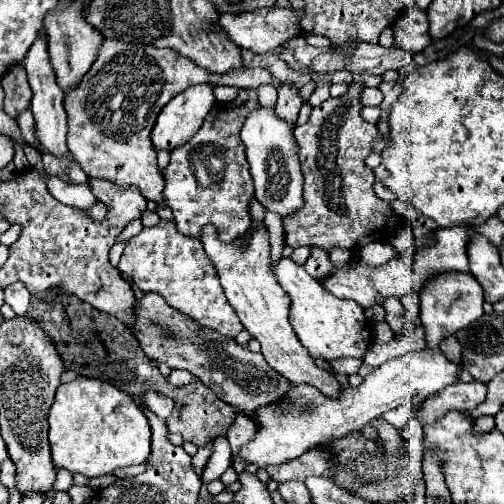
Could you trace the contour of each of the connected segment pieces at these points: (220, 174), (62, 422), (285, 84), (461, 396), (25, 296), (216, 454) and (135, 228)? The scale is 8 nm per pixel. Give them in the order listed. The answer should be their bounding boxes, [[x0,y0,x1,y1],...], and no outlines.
[[164,89,256,241],[48,377,150,477],[276,81,302,123],[418,383,486,425],[4,283,30,315],[202,436,232,483],[116,219,143,241]]

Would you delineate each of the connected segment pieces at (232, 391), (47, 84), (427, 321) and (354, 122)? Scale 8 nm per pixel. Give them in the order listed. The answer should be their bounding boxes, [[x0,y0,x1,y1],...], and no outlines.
[[130,293,290,417],[24,33,68,155],[420,273,484,349],[282,83,396,251]]

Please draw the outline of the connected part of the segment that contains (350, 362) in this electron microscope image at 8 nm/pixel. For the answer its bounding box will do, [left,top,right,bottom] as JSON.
[330,359,362,375]

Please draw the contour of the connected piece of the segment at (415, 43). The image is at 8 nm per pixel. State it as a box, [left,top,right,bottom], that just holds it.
[392,5,432,53]

